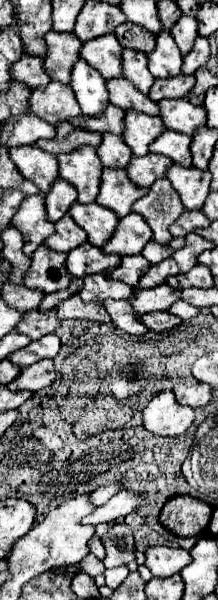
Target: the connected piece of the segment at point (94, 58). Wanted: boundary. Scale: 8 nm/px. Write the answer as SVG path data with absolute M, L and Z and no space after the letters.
M115 34L99 36L83 44L79 50L81 58L85 58L105 80L121 76L121 44Z

